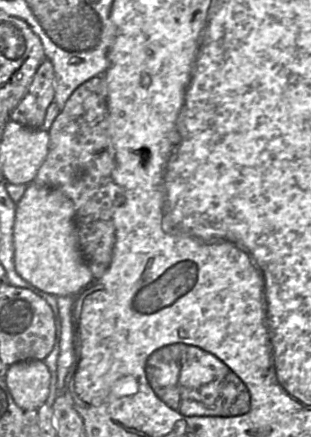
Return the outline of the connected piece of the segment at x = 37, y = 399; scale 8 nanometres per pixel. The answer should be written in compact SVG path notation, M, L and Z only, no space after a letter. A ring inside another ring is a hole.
M43 360L9 367L4 378L15 403L23 410L38 410L50 392L51 374Z

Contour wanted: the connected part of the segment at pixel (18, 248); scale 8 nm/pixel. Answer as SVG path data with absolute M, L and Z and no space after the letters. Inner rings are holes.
M34 182L26 187L16 205L13 245L17 274L47 294L75 297L96 280L79 247L74 204L59 190Z

